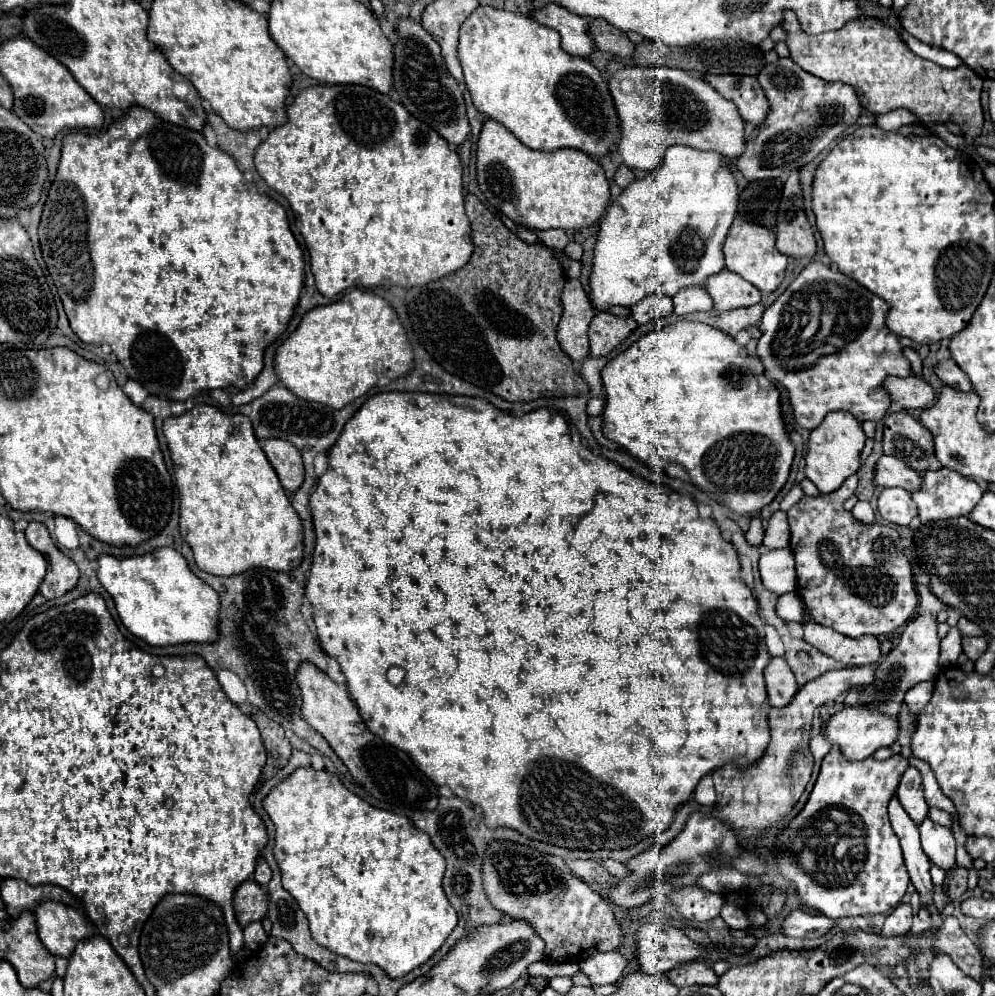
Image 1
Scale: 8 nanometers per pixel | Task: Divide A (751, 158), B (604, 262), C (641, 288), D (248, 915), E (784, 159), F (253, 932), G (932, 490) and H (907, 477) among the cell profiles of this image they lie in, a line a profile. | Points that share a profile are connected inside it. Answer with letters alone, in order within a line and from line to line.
A E
B C
D
F
G
H

